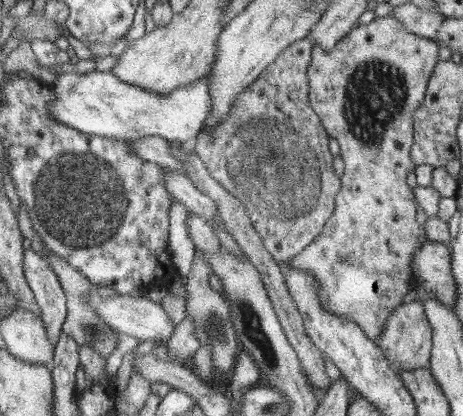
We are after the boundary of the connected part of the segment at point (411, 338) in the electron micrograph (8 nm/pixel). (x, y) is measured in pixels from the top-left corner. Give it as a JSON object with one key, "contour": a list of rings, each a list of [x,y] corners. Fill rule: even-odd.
{"contour":[[[420,301],[402,303],[394,309],[387,317],[385,328],[380,334],[378,347],[382,349],[384,357],[390,363],[390,369],[396,375],[400,375],[402,371],[430,368],[431,350],[433,347],[431,325]]]}

